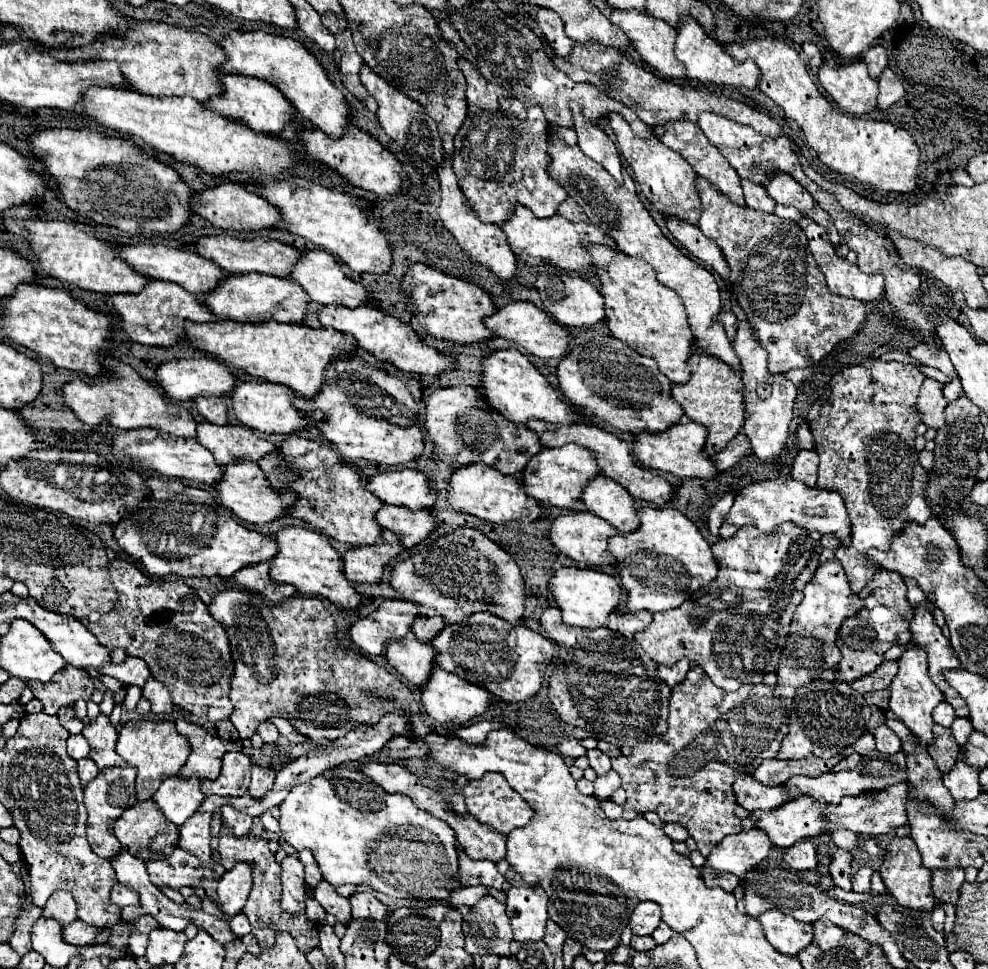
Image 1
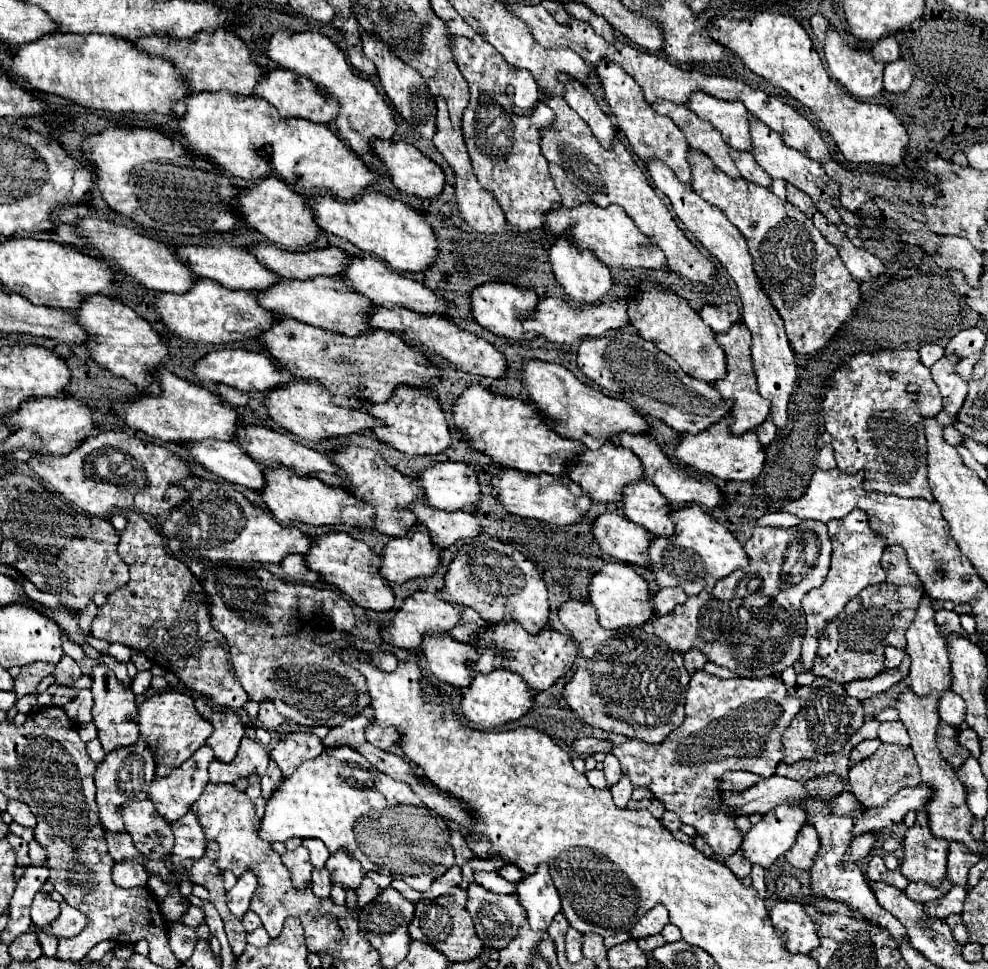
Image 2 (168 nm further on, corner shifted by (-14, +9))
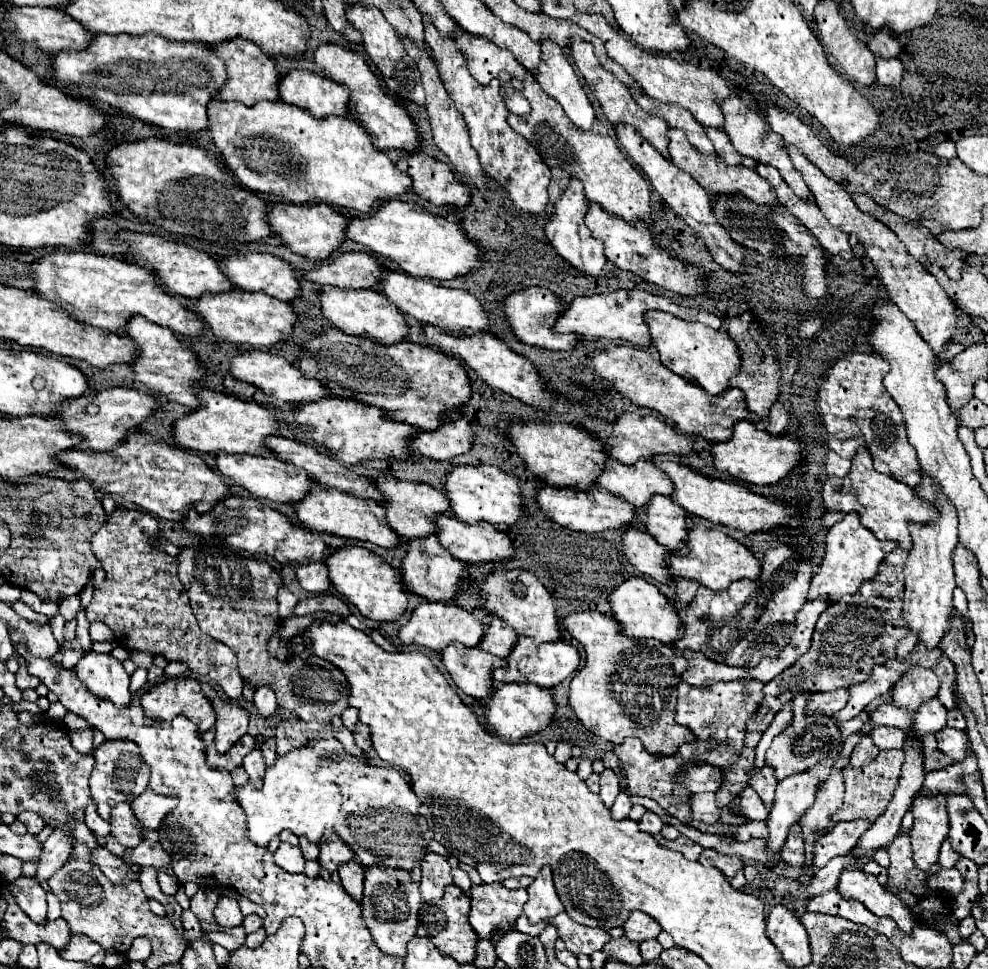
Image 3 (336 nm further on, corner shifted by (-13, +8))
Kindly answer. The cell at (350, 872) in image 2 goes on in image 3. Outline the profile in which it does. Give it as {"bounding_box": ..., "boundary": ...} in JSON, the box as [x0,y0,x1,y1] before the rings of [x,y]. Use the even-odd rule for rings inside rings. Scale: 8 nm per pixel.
{"bounding_box":[319,831,353,873],"boundary":[[[327,831],[327,843],[321,843],[319,847],[321,847],[319,863],[329,873],[337,873],[339,865],[343,865],[343,863],[353,859],[353,853],[349,851],[349,847],[341,839],[335,839],[335,835],[331,835],[329,831]]]}

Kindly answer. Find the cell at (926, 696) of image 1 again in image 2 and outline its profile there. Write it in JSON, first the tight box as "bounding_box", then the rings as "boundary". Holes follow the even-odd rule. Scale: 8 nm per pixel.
{"bounding_box":[906,594,950,696],"boundary":[[[928,594],[922,596],[918,610],[916,610],[916,618],[912,620],[912,626],[906,630],[906,652],[912,660],[910,664],[910,676],[908,682],[912,686],[912,690],[916,694],[928,694],[928,692],[936,692],[938,696],[944,694],[946,690],[950,690],[950,662],[948,662],[948,650],[946,650],[946,642],[936,626],[934,620],[934,606],[932,606],[932,598],[928,598]]]}

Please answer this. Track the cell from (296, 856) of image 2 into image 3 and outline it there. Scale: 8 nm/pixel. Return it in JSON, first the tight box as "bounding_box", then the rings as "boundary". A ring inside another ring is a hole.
{"bounding_box":[275,843,305,873],"boundary":[[[281,843],[275,851],[275,863],[283,867],[289,873],[303,873],[305,871],[305,857],[299,851],[299,847],[293,847],[289,843]]]}

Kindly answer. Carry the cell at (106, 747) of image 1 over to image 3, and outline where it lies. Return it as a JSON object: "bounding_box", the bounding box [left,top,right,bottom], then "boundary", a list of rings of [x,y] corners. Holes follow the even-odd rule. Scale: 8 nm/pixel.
{"bounding_box":[77,651,133,709],"boundary":[[[95,651],[83,655],[77,663],[77,677],[97,697],[109,699],[121,709],[131,705],[133,695],[129,691],[129,675],[111,655]]]}

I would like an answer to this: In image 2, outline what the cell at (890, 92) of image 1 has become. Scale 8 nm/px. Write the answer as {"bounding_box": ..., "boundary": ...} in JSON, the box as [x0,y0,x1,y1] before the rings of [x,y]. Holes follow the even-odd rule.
{"bounding_box":[884,60,912,92],"boundary":[[[904,60],[886,64],[884,68],[884,88],[888,92],[906,92],[912,84],[912,72]]]}

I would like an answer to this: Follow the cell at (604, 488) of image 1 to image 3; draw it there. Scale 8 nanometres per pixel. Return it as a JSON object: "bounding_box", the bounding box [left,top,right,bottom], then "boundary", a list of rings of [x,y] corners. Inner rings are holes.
{"bounding_box":[643,495,689,551],"boundary":[[[653,495],[649,505],[645,507],[643,519],[647,533],[653,535],[663,547],[667,547],[669,551],[683,547],[689,529],[687,513],[669,497]]]}

